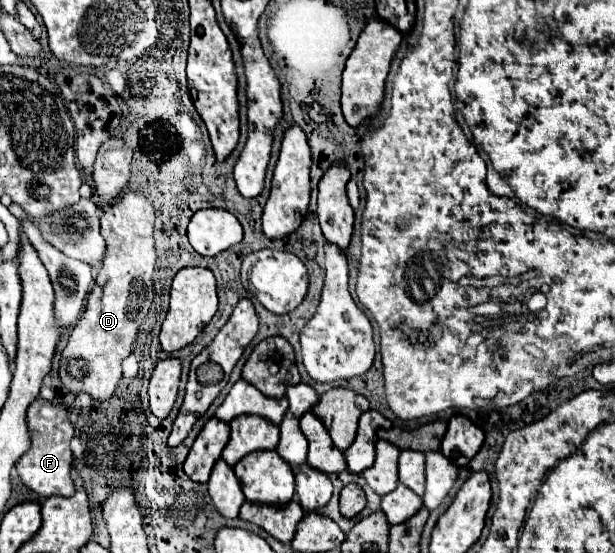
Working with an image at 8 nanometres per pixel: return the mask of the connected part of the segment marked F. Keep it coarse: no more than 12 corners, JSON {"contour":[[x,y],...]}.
{"contour":[[28,406],[32,446],[16,462],[42,498],[72,496],[70,440],[62,406]]}

